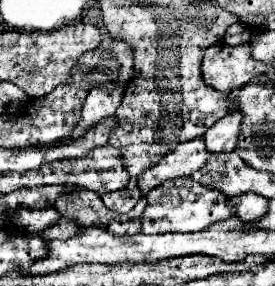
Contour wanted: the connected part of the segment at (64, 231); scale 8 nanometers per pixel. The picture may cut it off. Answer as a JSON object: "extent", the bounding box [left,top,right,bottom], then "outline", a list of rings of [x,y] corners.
{"extent":[42,218,78,238],"outline":[[[60,218],[60,222],[46,228],[42,232],[42,236],[44,238],[70,238],[70,234],[76,234],[76,230],[78,230],[78,226],[74,222],[70,222],[68,218]]]}

